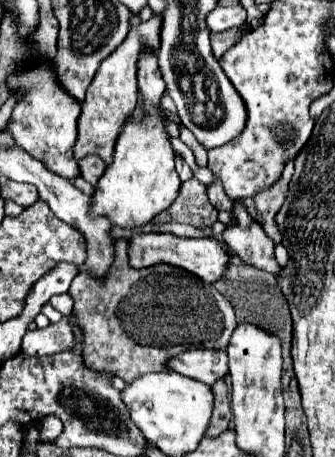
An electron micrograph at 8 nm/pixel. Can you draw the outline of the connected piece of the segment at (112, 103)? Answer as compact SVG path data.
M152 16L148 22L140 22L134 30L128 32L128 38L100 64L92 84L88 86L82 114L78 118L78 140L74 144L74 158L82 160L88 154L98 154L104 158L106 166L112 162L112 152L116 138L120 136L120 130L124 128L124 122L136 108L136 94L138 94L138 82L136 82L136 60L140 54L140 48L146 44L150 50L158 50L160 46L160 18Z

